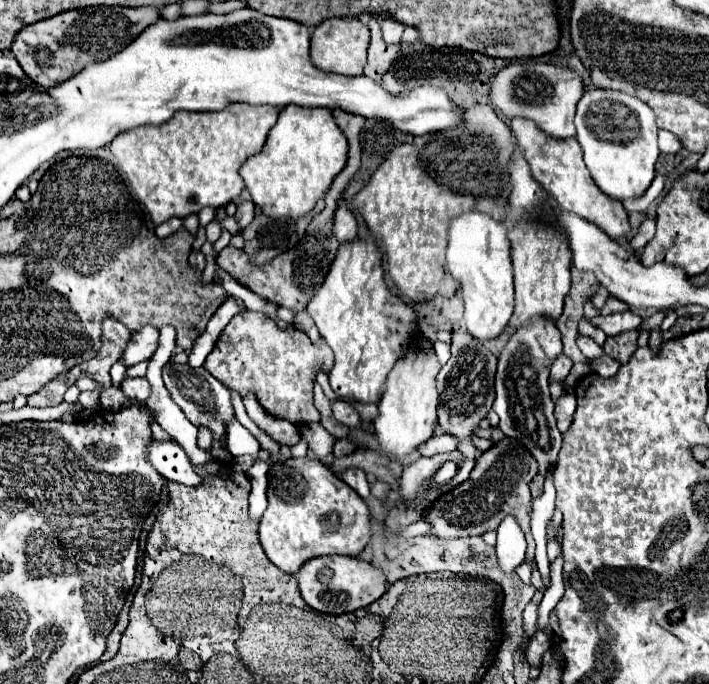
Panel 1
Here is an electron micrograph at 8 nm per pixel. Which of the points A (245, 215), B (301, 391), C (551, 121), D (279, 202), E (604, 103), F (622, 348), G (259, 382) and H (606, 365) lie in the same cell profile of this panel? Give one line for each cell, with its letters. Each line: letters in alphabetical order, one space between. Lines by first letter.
A
B G
C
D
E
F
H

